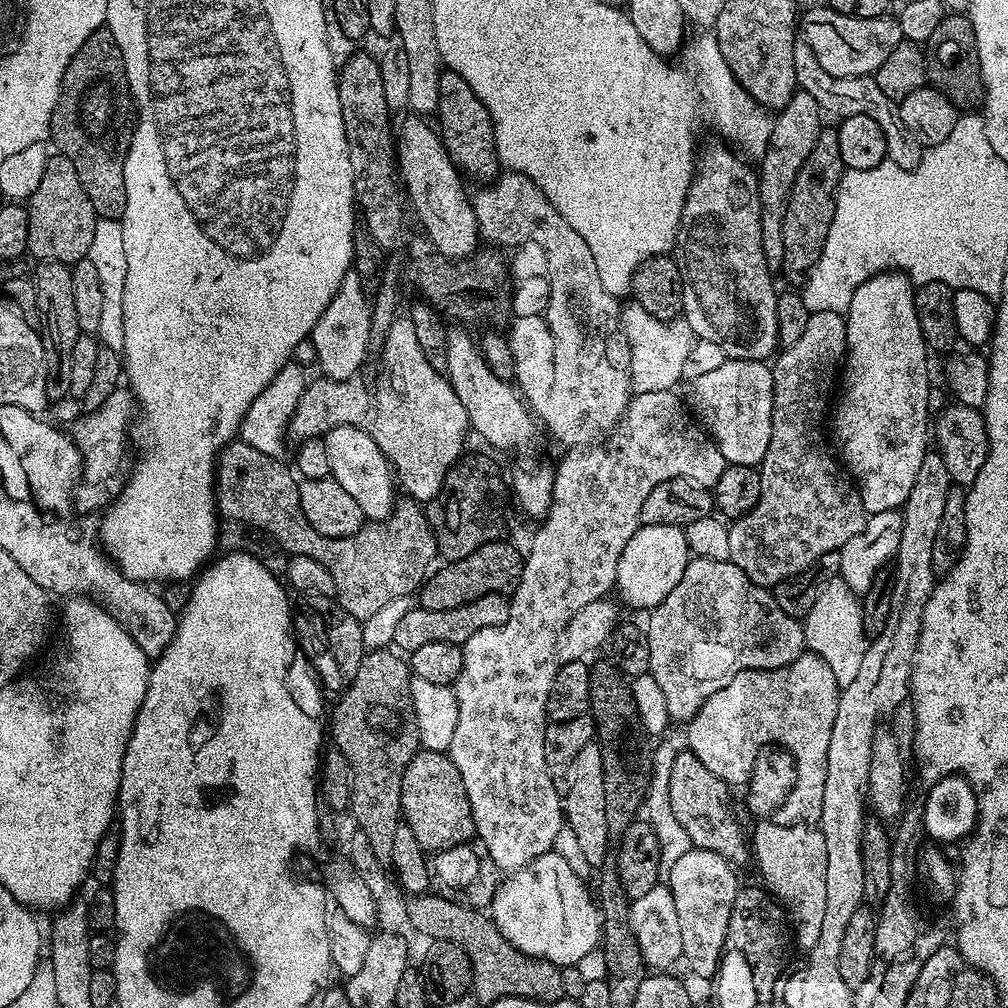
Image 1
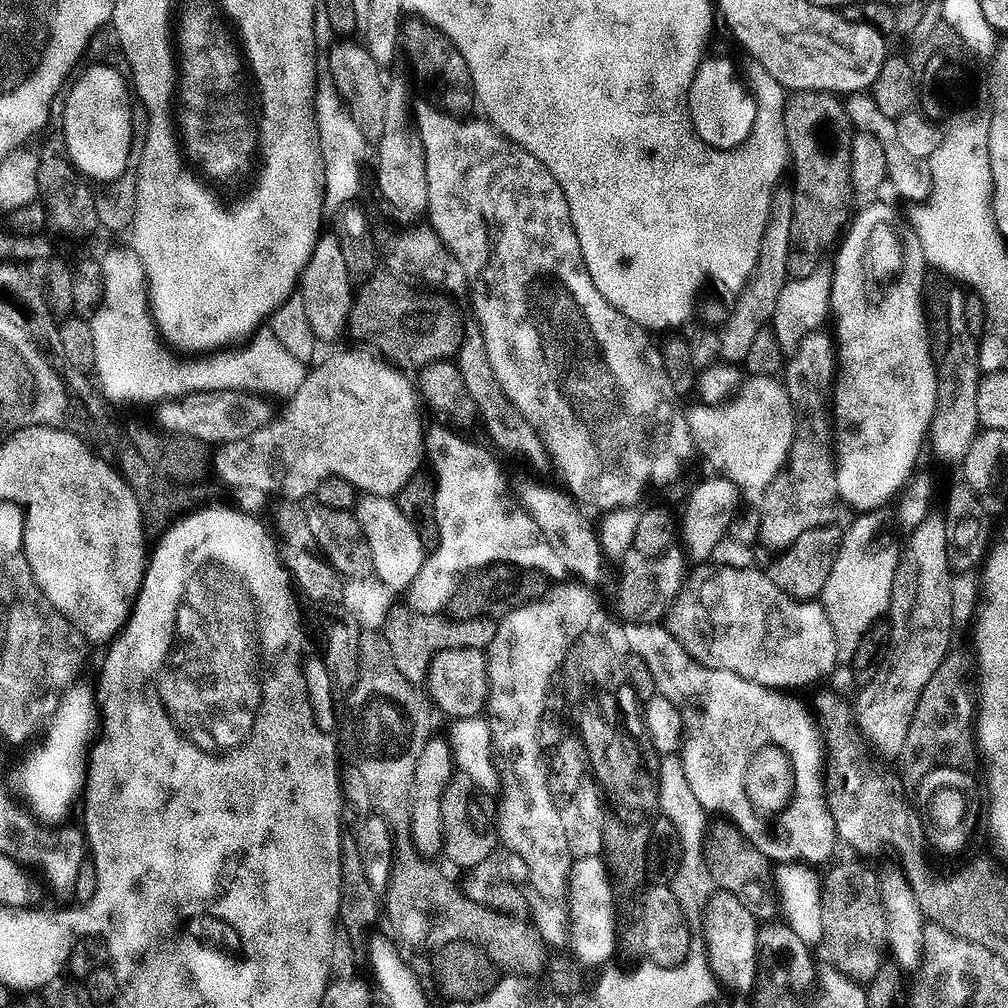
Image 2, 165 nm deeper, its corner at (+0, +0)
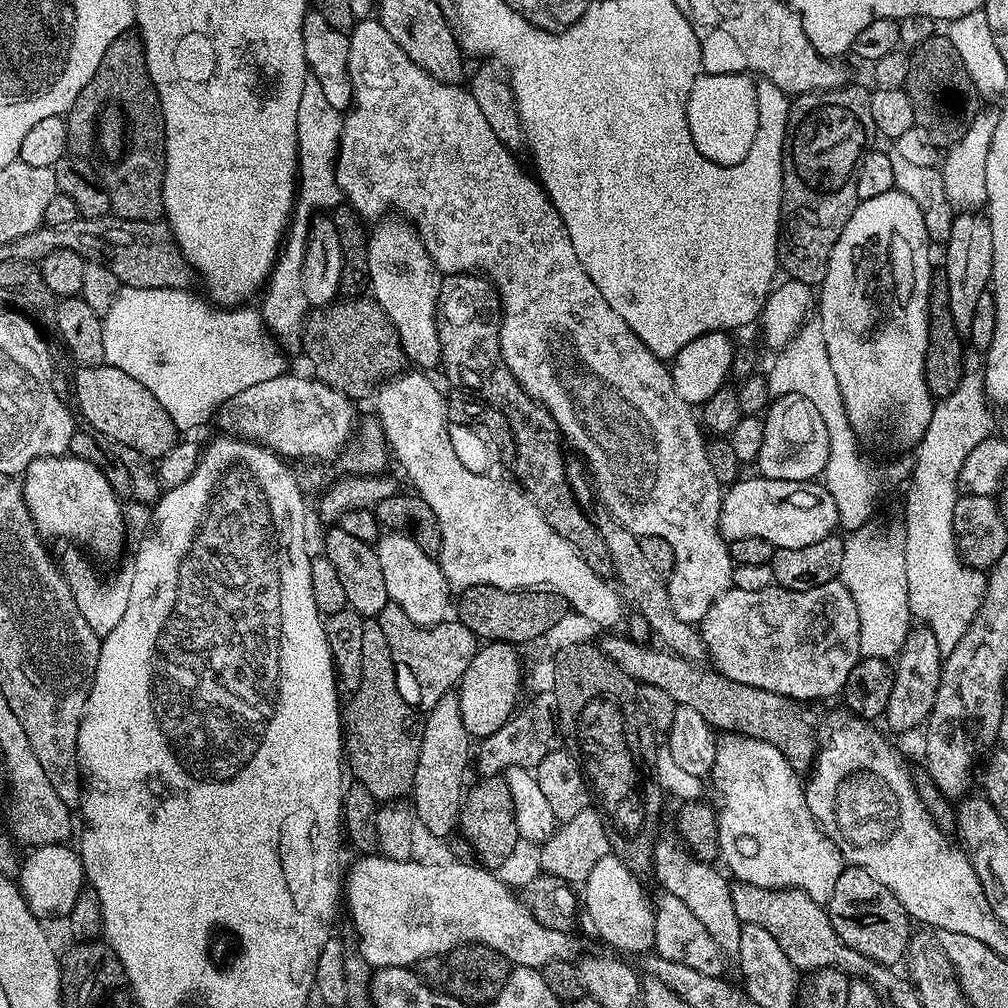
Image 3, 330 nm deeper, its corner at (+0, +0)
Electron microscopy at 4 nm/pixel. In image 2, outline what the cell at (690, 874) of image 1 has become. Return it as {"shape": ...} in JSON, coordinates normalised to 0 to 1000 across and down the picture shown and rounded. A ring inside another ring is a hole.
{"shape":[[[710,883],[706,886],[703,893],[700,895],[697,904],[697,918],[698,918],[698,933],[699,933],[699,942],[701,944],[701,950],[703,954],[703,960],[707,967],[710,968],[711,972],[717,979],[722,980],[742,980],[741,982],[749,981],[750,974],[752,971],[752,953],[750,950],[750,923],[752,920],[751,910],[744,907],[744,903],[740,903],[740,899],[736,899],[736,895],[732,895],[732,891],[728,887],[723,885],[715,885]]]}

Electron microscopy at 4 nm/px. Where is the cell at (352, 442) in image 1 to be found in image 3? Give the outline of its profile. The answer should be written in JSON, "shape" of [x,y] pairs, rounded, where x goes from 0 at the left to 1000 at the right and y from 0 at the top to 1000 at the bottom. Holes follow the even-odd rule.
{"shape":[[[382,527],[371,543],[375,558],[379,558],[379,573],[383,573],[386,596],[399,601],[399,605],[403,605],[403,613],[407,613],[407,617],[418,619],[420,623],[439,619],[446,607],[446,584],[436,559],[430,553],[424,552],[415,542],[415,538],[397,528]]]}

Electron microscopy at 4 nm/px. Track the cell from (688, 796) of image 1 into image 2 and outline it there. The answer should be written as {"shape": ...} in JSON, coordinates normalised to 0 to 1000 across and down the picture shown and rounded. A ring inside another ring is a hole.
{"shape":[[[708,816],[701,822],[698,831],[698,853],[706,868],[709,880],[723,885],[751,911],[758,911],[768,901],[768,865],[762,861],[762,853],[726,817]]]}

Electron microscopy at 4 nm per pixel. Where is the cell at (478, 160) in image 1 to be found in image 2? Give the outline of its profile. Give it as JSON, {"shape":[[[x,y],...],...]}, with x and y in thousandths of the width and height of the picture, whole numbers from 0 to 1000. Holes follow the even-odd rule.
{"shape":[[[405,18],[399,25],[399,48],[405,51],[409,62],[409,71],[417,78],[419,86],[425,90],[424,98],[438,111],[445,113],[464,113],[473,102],[472,86],[466,77],[466,65],[462,65],[462,58],[454,54],[454,46],[442,38],[429,24],[416,18]]]}

